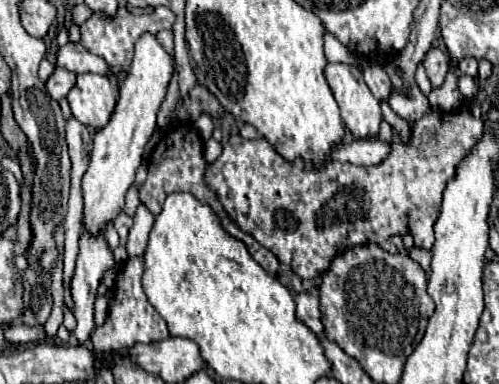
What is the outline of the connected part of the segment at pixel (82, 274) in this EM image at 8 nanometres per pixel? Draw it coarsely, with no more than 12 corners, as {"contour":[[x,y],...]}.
{"contour":[[81,231],[71,283],[75,337],[87,343],[93,303],[113,253],[103,237]]}

